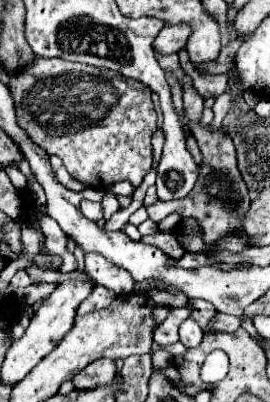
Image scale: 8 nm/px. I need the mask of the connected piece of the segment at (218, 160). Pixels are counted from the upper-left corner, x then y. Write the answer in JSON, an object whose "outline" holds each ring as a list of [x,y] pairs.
{"outline":[[[183,79],[183,107],[189,115],[189,129],[195,135],[199,149],[203,153],[203,163],[199,165],[199,177],[197,183],[193,187],[193,191],[189,195],[185,195],[183,199],[173,199],[173,201],[155,201],[153,205],[147,205],[147,213],[149,219],[153,219],[155,223],[163,221],[169,213],[179,213],[183,219],[193,217],[197,219],[197,223],[203,229],[203,241],[207,245],[205,253],[211,255],[215,249],[213,245],[219,239],[225,239],[229,235],[237,235],[243,227],[243,221],[247,217],[251,199],[249,199],[249,189],[237,169],[237,153],[235,153],[235,145],[231,139],[221,139],[221,131],[209,131],[209,127],[201,127],[197,121],[203,113],[203,99],[201,95],[197,95],[197,91],[193,91],[193,87],[189,87],[189,83],[185,83]]]}

